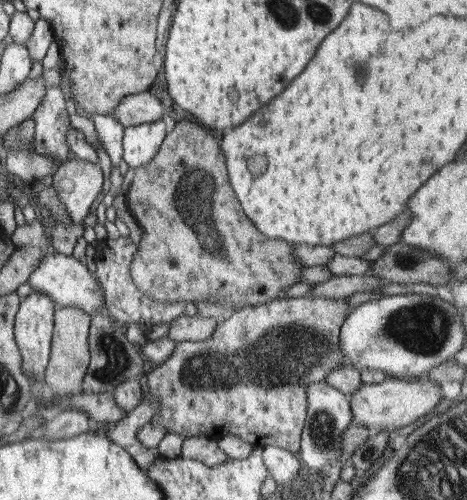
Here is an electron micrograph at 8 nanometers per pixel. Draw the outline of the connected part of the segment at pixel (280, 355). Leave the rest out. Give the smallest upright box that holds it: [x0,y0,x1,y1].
[148,298,349,452]

